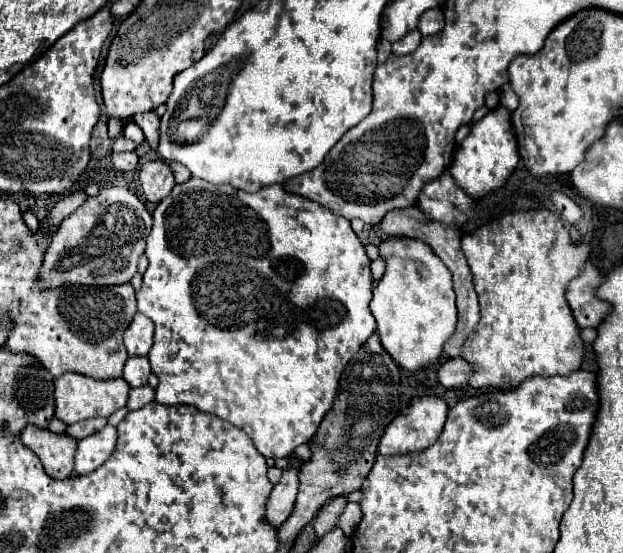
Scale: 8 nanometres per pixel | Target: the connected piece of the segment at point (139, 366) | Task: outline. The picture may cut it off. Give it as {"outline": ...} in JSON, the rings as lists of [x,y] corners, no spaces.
{"outline":[[[128,358],[124,366],[124,380],[132,386],[146,386],[148,384],[148,374],[150,374],[150,362],[148,358]]]}

